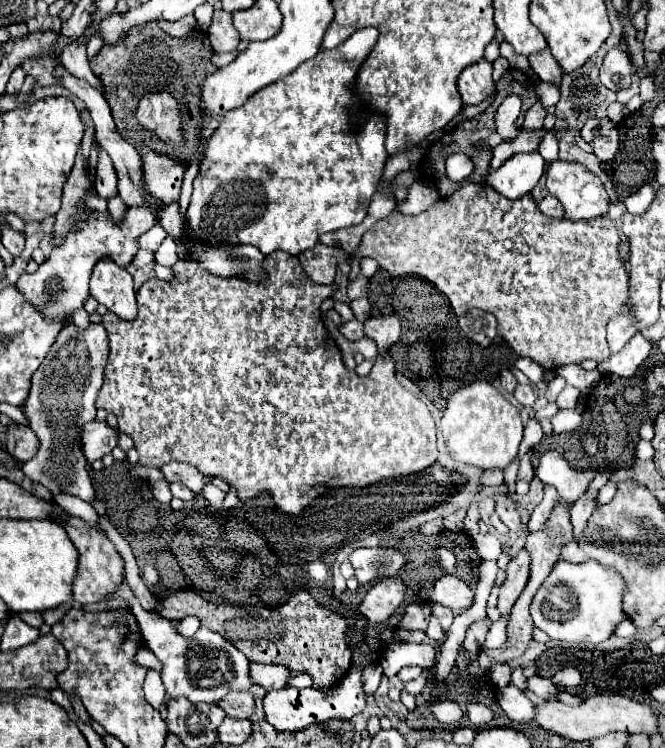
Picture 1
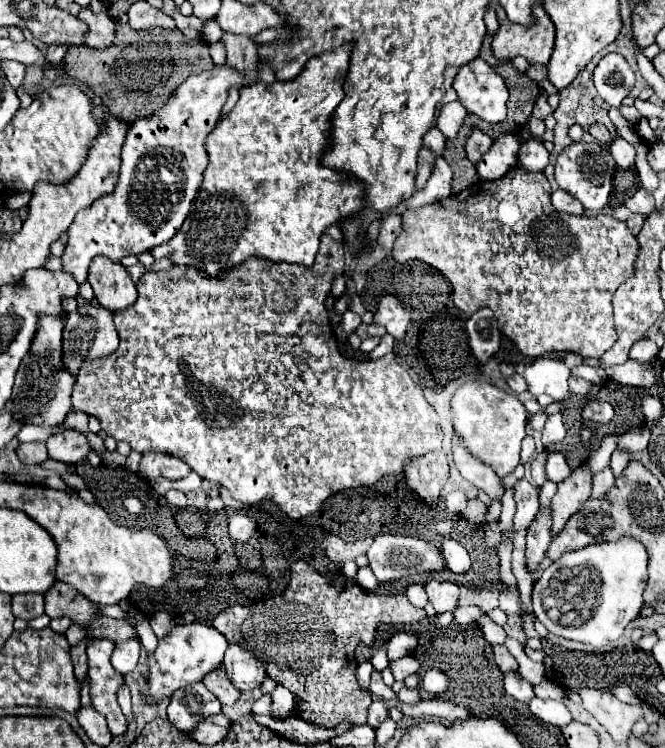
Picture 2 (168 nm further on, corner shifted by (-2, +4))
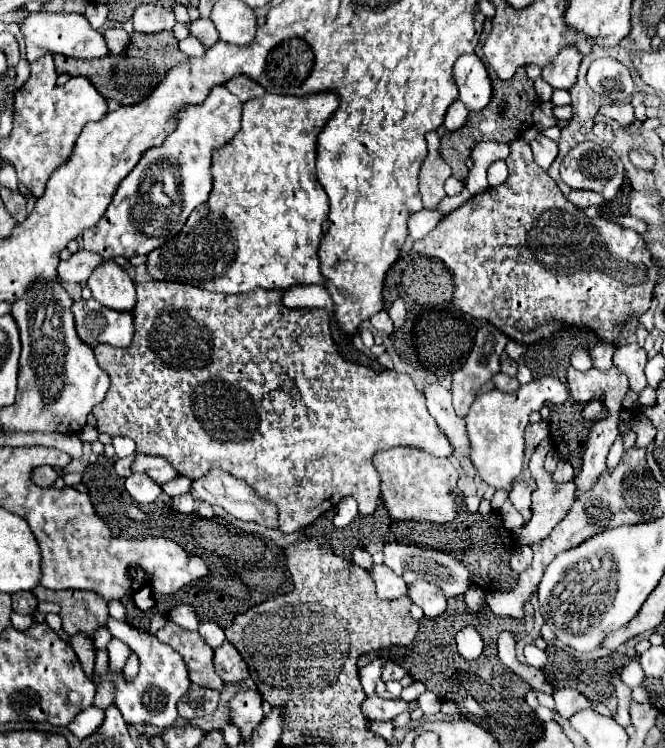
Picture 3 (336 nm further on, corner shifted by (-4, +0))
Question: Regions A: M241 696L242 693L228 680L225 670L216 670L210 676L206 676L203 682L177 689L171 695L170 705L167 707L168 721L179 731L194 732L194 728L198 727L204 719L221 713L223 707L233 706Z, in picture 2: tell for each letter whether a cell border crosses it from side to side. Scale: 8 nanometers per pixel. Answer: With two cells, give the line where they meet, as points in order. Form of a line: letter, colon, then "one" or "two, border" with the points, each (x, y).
A: two, border (203, 682), (213, 694), (223, 706)

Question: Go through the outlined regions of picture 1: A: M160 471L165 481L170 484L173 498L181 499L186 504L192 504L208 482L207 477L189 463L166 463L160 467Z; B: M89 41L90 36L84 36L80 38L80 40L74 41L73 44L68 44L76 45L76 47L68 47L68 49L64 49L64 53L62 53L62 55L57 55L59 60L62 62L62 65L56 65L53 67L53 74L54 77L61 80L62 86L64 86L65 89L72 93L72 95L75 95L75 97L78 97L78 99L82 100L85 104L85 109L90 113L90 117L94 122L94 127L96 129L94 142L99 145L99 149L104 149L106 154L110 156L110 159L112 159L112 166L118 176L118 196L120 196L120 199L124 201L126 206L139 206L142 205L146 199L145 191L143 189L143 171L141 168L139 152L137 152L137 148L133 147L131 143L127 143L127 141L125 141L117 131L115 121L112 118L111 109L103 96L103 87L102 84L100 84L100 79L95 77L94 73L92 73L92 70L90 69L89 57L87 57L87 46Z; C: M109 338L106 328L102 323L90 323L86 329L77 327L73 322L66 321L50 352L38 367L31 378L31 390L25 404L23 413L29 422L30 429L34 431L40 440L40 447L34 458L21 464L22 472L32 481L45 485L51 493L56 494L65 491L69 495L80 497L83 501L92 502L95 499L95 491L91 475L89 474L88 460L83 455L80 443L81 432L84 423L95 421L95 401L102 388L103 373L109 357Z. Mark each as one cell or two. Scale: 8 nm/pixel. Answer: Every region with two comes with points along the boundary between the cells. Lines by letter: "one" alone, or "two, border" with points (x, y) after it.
A: two, border (170, 484), (178, 481), (197, 493)
B: two, border (62, 64), (72, 74), (83, 78), (102, 92)
C: one

